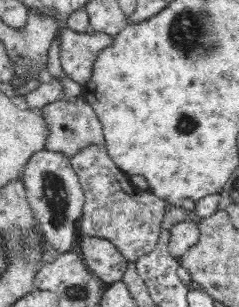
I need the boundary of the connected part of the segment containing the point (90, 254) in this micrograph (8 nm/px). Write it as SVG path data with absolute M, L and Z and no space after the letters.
M80 234L77 250L82 255L84 263L88 266L90 272L105 287L121 280L127 270L128 261L115 248L115 245L99 237Z

